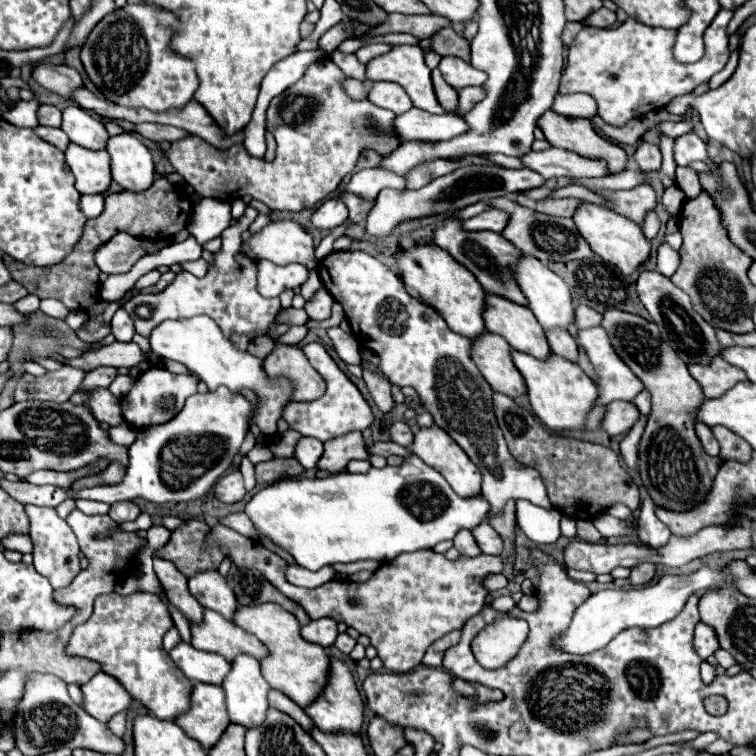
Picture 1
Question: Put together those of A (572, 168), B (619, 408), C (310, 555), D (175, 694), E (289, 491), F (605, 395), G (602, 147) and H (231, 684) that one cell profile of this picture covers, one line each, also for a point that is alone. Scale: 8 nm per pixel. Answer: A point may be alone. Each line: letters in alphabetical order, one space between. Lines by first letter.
A
B
C E
D
F
G
H

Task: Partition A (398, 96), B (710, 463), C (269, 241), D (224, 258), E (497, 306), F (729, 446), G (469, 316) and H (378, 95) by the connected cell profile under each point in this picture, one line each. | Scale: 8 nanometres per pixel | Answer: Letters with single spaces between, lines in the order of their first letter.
A H
B
C
D
E
F
G

